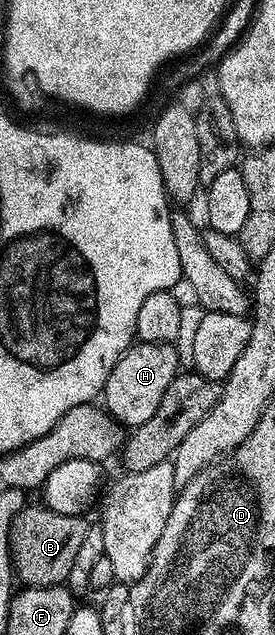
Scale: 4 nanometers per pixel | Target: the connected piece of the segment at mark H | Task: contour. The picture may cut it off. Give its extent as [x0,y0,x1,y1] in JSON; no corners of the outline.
[101,341,181,428]

